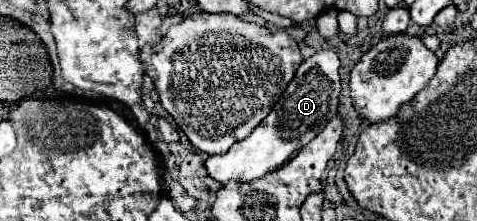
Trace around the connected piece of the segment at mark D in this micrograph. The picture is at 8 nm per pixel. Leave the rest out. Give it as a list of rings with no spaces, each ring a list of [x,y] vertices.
[[[321,50],[307,58],[295,78],[289,82],[281,100],[273,106],[269,116],[241,142],[235,142],[221,156],[207,156],[207,174],[219,184],[227,182],[251,182],[267,172],[281,168],[285,162],[295,158],[301,148],[305,148],[337,114],[337,96],[341,92],[339,80],[339,56],[333,50]]]

